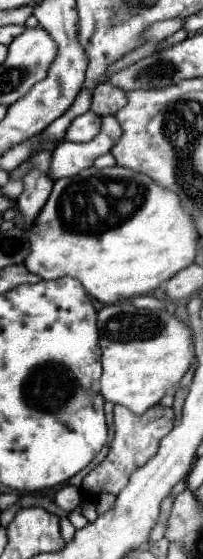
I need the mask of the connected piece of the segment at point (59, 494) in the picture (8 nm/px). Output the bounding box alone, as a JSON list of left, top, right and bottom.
[54,485,80,511]

